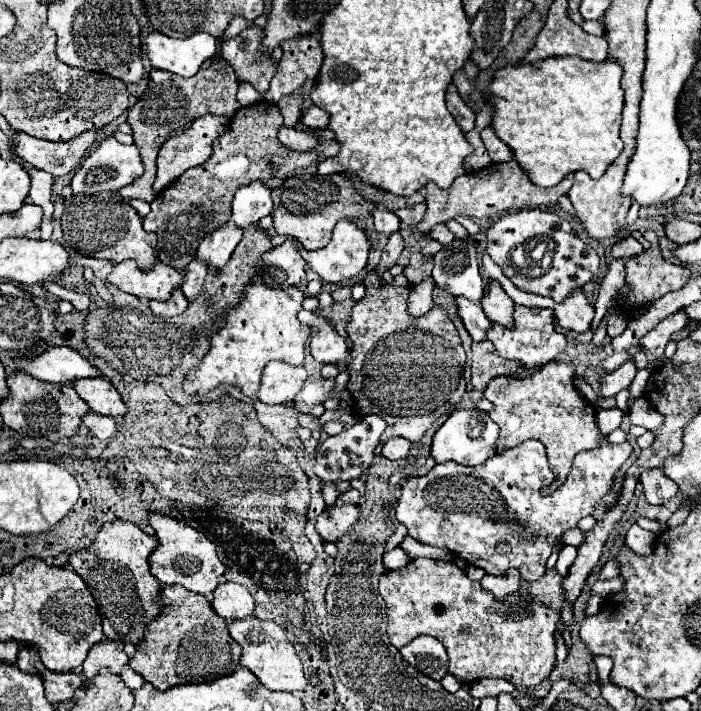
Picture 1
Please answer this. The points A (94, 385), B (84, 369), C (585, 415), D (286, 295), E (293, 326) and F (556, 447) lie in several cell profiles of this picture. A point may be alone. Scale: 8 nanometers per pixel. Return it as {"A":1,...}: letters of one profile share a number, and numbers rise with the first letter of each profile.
{"A":1,"B":2,"C":3,"D":4,"E":4,"F":3}

